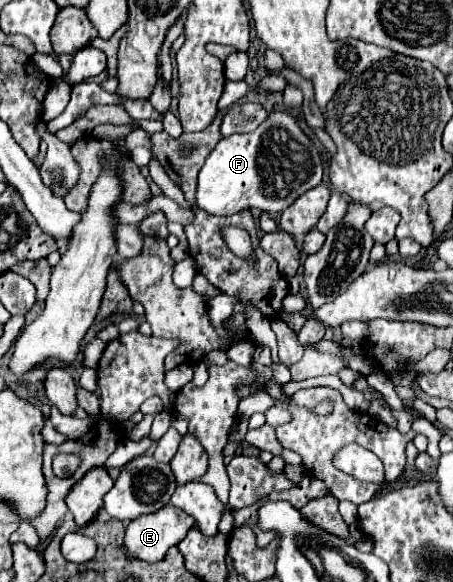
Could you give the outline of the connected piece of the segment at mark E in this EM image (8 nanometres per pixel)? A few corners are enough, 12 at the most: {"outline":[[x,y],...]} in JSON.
{"outline":[[174,505],[132,519],[124,545],[156,563],[186,537],[194,517]]}

